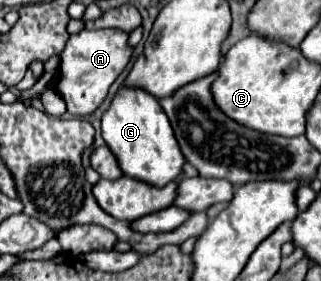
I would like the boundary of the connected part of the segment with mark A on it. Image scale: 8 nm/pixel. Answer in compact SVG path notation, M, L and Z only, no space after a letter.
M101 28L101 30L81 30L71 34L65 50L59 54L61 62L57 68L55 90L63 96L67 112L73 116L89 116L105 100L109 86L123 72L131 60L133 46L129 46L129 34L119 28Z

